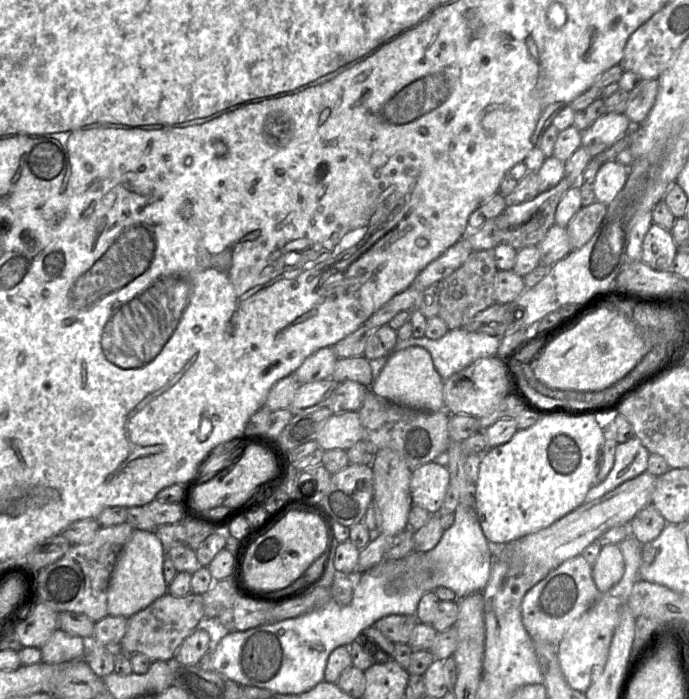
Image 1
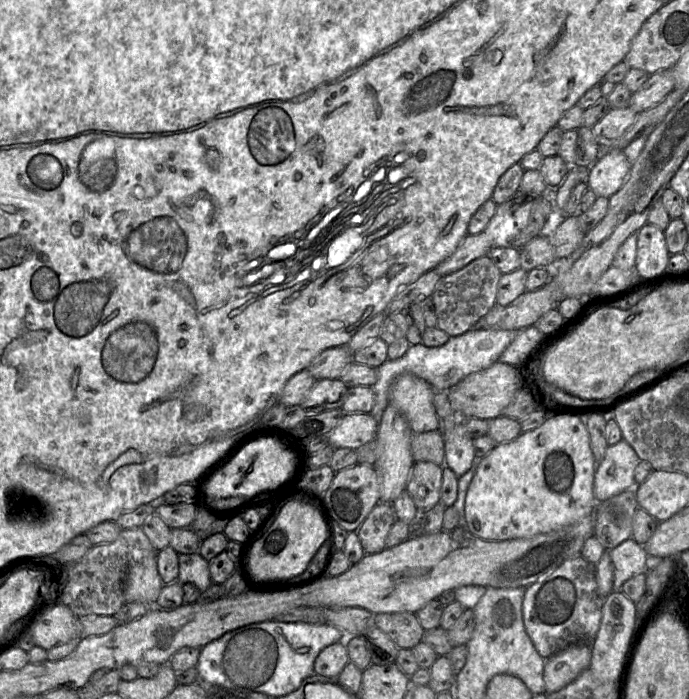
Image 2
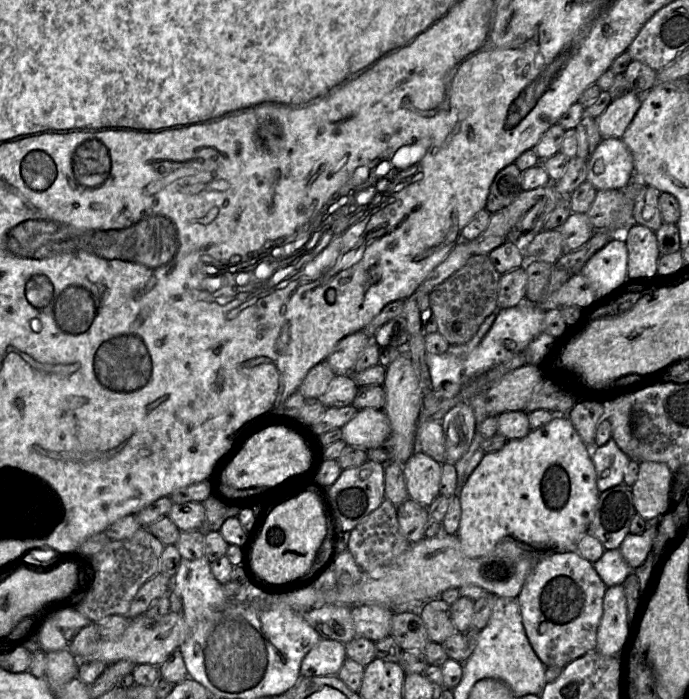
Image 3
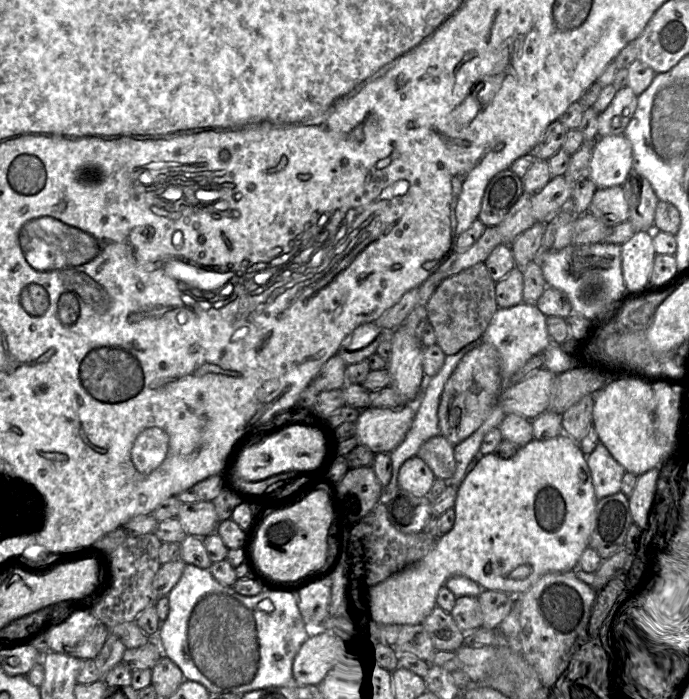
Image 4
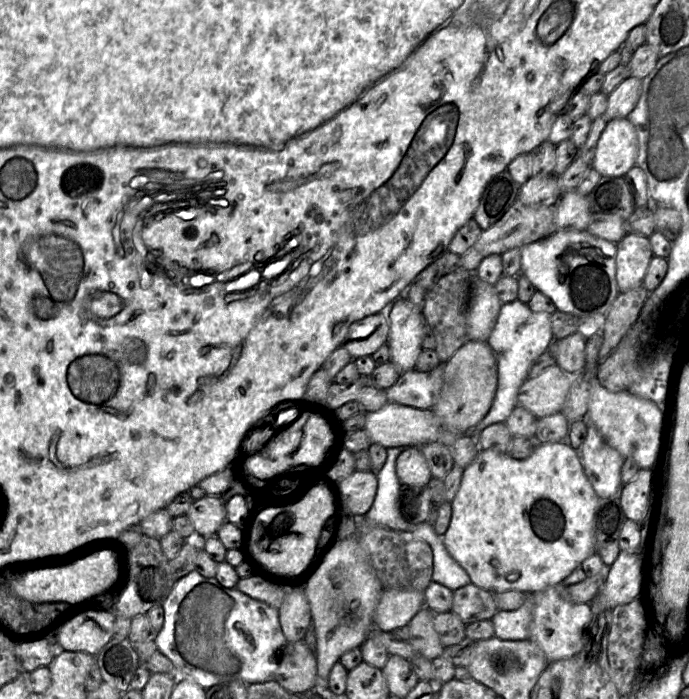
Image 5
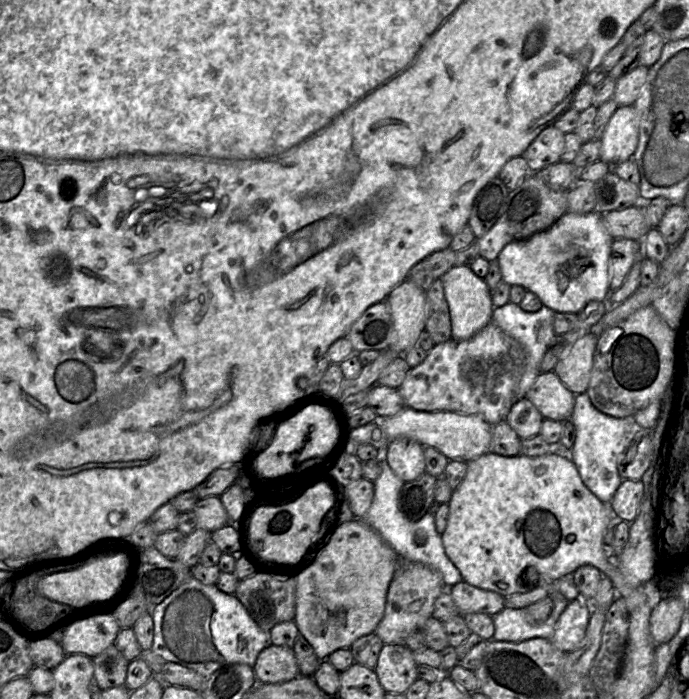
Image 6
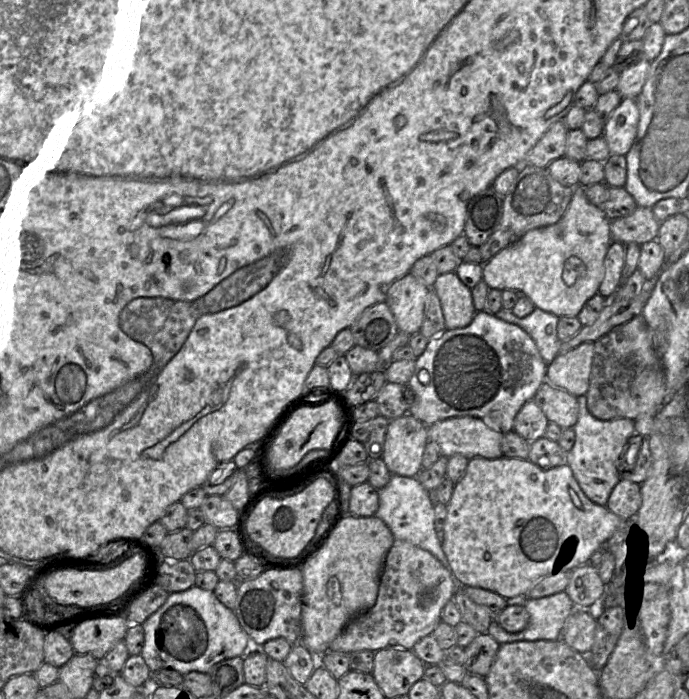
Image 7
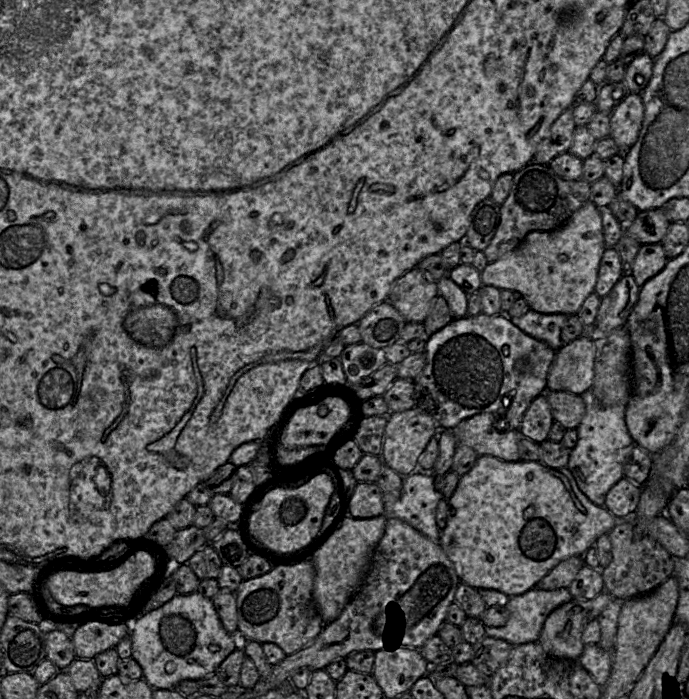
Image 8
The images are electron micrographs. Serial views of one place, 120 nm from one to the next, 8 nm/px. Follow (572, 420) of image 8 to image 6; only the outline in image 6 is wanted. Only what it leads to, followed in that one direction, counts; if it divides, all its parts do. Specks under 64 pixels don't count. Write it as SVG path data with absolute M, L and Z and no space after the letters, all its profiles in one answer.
M540 372L526 396L543 418L566 421L573 412L576 395L559 379L555 372Z

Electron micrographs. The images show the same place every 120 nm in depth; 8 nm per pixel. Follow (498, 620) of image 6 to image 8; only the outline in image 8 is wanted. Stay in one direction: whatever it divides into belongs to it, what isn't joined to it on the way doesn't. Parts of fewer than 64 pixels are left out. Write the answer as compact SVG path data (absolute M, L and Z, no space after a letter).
M533 587L527 592L509 598L505 607L509 610L509 619L501 627L485 627L485 635L492 638L499 638L509 642L513 646L538 642L544 622L548 615L557 607L573 599L568 588L555 590L543 590Z

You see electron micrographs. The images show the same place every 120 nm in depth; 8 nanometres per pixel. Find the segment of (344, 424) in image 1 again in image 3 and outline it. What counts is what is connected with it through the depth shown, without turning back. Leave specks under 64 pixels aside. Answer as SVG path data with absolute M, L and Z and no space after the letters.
M362 409L341 429L346 445L370 450L386 442L391 434L389 420L383 410Z

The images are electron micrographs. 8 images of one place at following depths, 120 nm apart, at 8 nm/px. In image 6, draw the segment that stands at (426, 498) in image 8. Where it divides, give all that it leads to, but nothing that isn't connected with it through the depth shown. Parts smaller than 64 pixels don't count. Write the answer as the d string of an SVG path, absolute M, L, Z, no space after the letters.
M383 451L380 459L371 460L380 460L382 471L374 481L372 504L365 517L361 519L379 533L383 540L394 549L401 561L420 562L437 570L446 587L452 587L463 581L460 571L445 552L442 536L436 530L433 511L428 511L418 521L407 519L399 508L399 494L405 482L393 472L387 460L383 458Z

